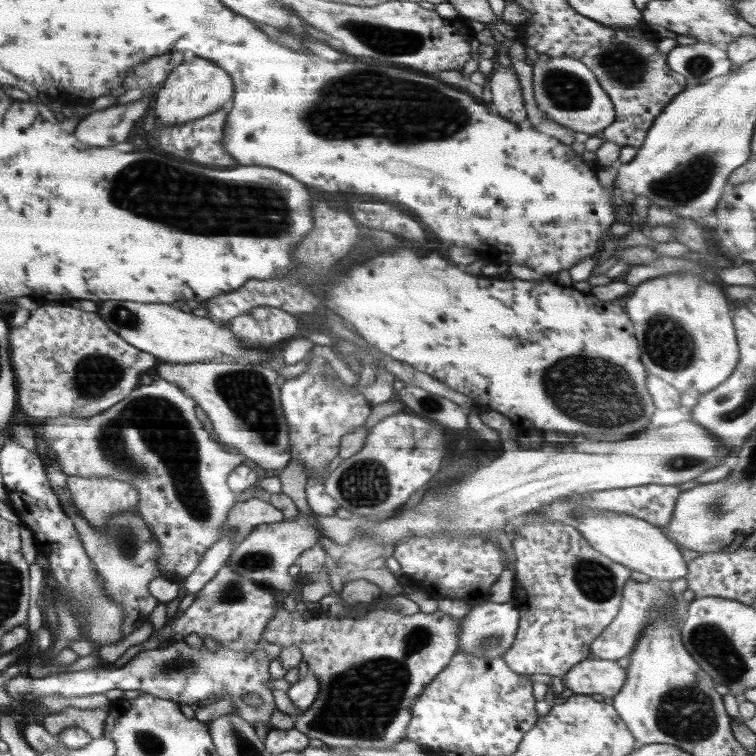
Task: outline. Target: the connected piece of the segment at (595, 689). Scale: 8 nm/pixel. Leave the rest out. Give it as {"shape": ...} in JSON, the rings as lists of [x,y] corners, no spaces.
{"shape":[[[587,659],[579,662],[566,673],[566,688],[572,690],[576,695],[602,694],[606,697],[614,697],[620,689],[628,682],[627,670],[620,667],[617,662],[608,659]]]}

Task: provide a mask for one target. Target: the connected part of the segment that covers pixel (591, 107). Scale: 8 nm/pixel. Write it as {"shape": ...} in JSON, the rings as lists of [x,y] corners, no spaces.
{"shape":[[[548,58],[532,64],[534,100],[536,106],[546,112],[548,118],[573,132],[595,135],[608,128],[615,119],[612,99],[600,86],[594,73],[574,58]]]}

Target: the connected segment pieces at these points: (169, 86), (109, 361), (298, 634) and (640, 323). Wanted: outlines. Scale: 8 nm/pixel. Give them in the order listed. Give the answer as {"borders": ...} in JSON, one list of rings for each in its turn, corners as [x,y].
{"borders":[[[[195,57],[190,62],[183,62],[172,72],[172,78],[164,82],[156,94],[156,122],[188,122],[202,118],[222,109],[235,94],[231,74],[221,66],[206,58]]],[[[70,302],[39,305],[23,326],[12,327],[12,369],[19,386],[19,402],[24,415],[46,422],[50,418],[89,418],[111,409],[138,387],[144,372],[160,360],[132,343],[94,316],[72,307]]],[[[272,590],[272,594],[276,598],[276,615],[268,622],[264,639],[280,644],[282,648],[292,645],[300,647],[308,671],[312,671],[321,684],[314,704],[294,720],[293,728],[309,739],[322,740],[330,747],[388,749],[396,745],[406,735],[412,705],[458,652],[462,618],[454,618],[439,609],[430,614],[418,611],[410,616],[392,612],[388,610],[390,597],[386,594],[376,600],[375,609],[368,612],[353,610],[342,618],[325,613],[312,614],[311,611],[300,614],[284,608],[281,591]]],[[[678,272],[652,278],[631,290],[623,303],[628,314],[632,314],[632,322],[636,322],[635,334],[640,334],[640,342],[644,342],[644,366],[648,366],[647,372],[652,376],[662,378],[681,393],[699,396],[722,385],[734,372],[739,362],[739,341],[735,324],[728,316],[726,296],[718,286],[700,280],[700,274]]]]}

